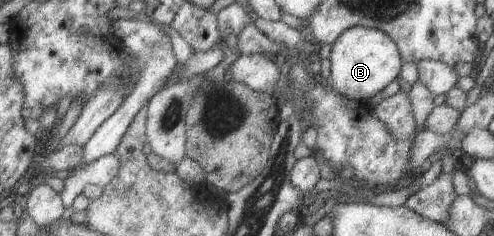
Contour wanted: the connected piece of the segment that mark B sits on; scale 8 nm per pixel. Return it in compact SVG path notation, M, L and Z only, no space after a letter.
M352 26L346 28L331 43L330 71L326 82L339 95L359 103L378 93L393 79L399 79L402 63L396 44L376 28Z

